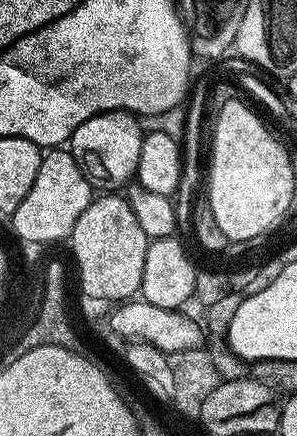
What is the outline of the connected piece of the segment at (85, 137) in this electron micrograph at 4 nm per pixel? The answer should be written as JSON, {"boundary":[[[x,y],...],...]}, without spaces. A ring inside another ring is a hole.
{"boundary":[[[108,110],[84,120],[84,124],[72,132],[68,143],[70,153],[97,185],[99,182],[106,186],[102,188],[118,188],[114,186],[122,186],[137,175],[144,137],[144,129],[138,122],[141,121],[127,111]]]}

